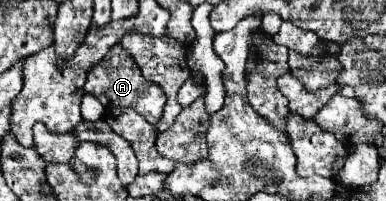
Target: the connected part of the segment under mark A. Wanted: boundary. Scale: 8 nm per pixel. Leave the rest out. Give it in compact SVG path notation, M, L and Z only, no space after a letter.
M111 48L109 54L99 64L95 64L95 68L91 68L91 72L87 76L87 82L85 82L85 94L95 96L107 110L133 108L149 124L157 124L161 120L163 104L166 103L166 96L161 88L147 81L131 56L121 54L121 48Z

